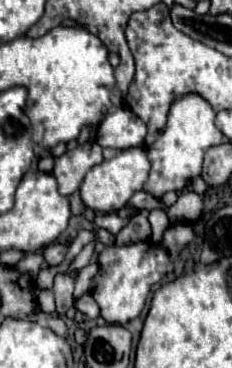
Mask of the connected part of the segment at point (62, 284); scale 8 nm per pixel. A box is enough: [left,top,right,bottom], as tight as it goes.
[53,275,75,319]

